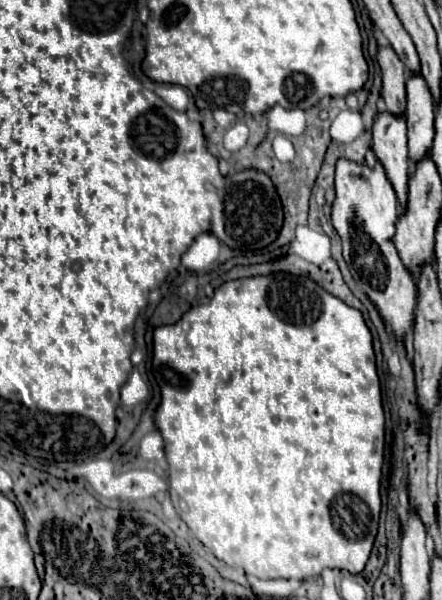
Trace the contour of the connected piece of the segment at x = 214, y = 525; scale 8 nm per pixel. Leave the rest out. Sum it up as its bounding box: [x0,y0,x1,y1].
[152,272,384,580]

